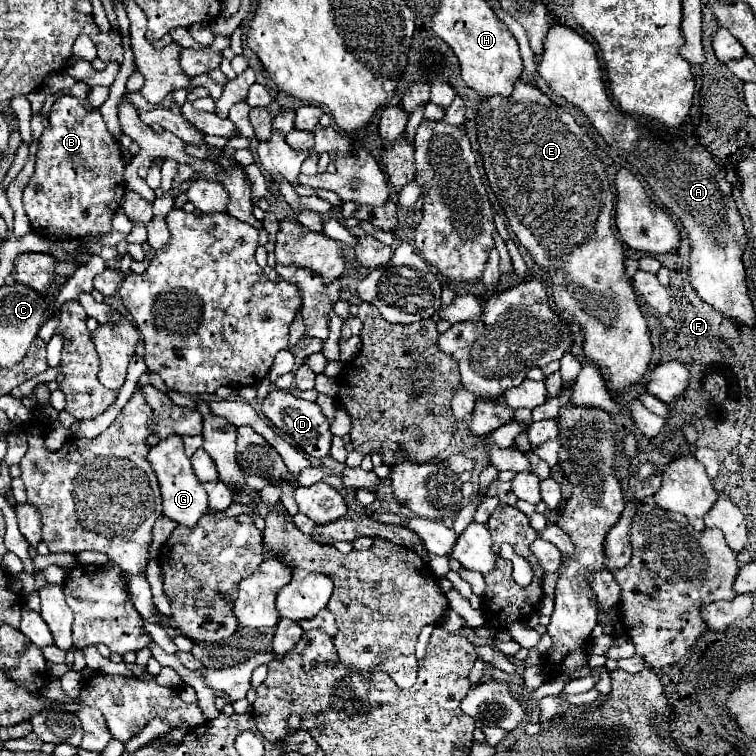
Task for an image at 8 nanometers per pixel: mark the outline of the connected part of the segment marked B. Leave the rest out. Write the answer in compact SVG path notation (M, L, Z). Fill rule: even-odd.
M61 95L41 135L35 173L23 189L31 227L51 241L109 233L111 217L125 195L125 163L119 141L109 133L99 111L87 111L77 97Z

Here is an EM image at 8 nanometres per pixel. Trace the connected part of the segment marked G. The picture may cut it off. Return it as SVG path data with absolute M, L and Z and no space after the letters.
M173 435L173 437L167 437L167 439L159 441L157 445L153 445L149 449L149 463L159 479L161 497L163 497L163 515L179 525L195 527L197 521L209 511L209 497L193 473L191 461L183 453L181 437Z

